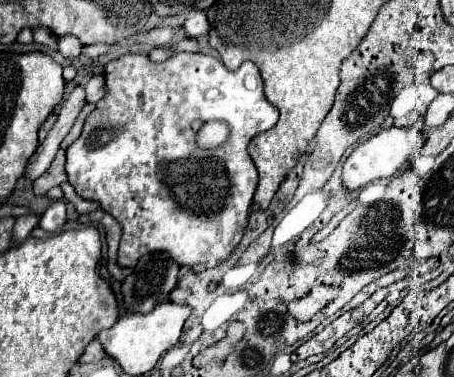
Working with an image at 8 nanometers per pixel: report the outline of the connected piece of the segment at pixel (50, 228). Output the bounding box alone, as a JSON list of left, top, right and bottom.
[39,200,65,232]

